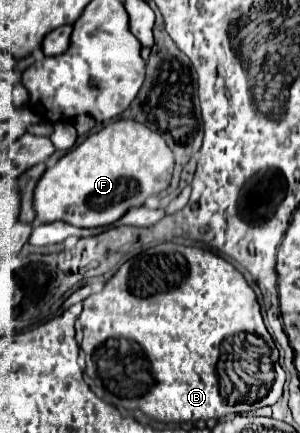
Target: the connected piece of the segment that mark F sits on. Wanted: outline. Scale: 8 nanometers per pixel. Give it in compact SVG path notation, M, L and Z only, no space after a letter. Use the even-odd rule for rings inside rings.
M118 120L108 124L96 134L90 134L82 144L72 148L66 156L58 160L54 168L48 168L34 190L34 210L38 222L68 222L80 228L96 228L96 226L110 226L120 220L130 208L144 206L148 196L160 194L172 182L174 170L174 154L168 148L166 140L152 132L146 124L136 120Z

